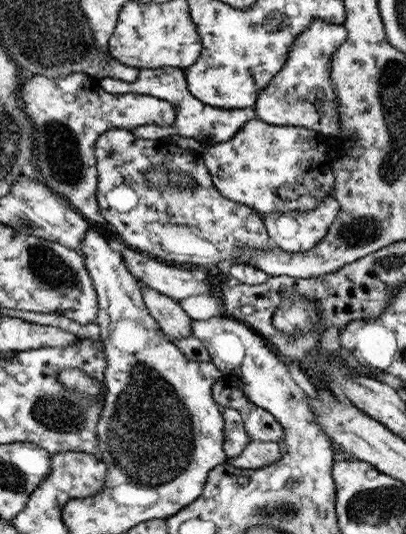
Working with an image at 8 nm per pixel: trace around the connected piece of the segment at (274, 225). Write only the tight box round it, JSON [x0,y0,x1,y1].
[263,196,341,253]

